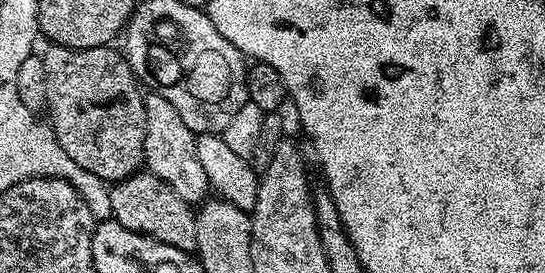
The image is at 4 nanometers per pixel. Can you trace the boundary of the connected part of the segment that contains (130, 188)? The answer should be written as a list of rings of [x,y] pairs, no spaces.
[[[141,170],[124,178],[122,182],[112,183],[111,208],[112,221],[131,228],[131,232],[151,235],[163,244],[171,244],[180,250],[196,251],[198,226],[192,205],[183,200],[169,184],[160,180],[148,170]]]

